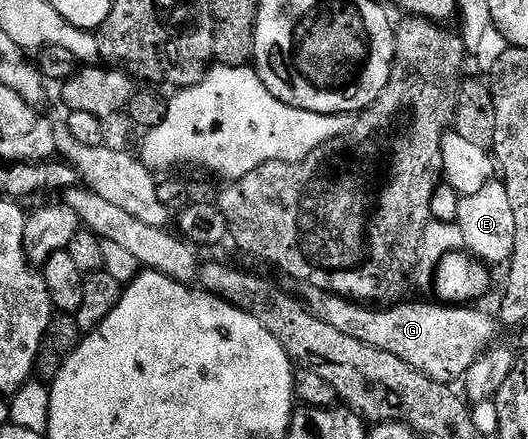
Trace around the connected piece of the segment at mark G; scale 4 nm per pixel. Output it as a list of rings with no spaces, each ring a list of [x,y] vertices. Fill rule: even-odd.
[[[318,287],[304,288],[303,302],[319,321],[339,329],[363,345],[383,349],[383,353],[395,353],[399,361],[407,361],[411,369],[419,369],[427,377],[450,385],[464,380],[467,369],[475,365],[486,351],[494,346],[499,323],[485,311],[476,311],[473,305],[442,305],[433,303],[409,303],[402,301],[396,305],[385,305],[378,309],[373,305],[362,305],[345,299],[342,295],[332,295]]]

